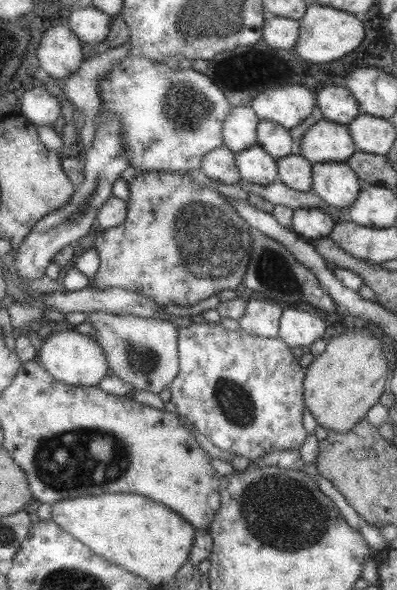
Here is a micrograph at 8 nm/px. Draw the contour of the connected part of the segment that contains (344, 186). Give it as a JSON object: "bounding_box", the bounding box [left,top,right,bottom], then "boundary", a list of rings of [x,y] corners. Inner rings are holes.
{"bounding_box":[311,162,363,211],"boundary":[[[346,162],[313,163],[311,190],[332,207],[346,211],[363,186]]]}

